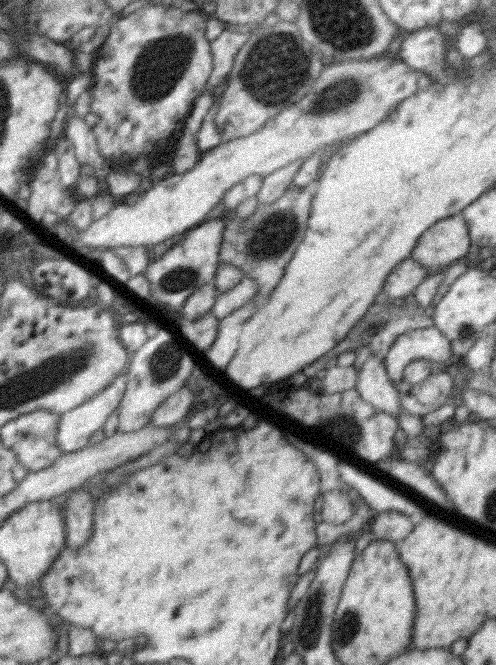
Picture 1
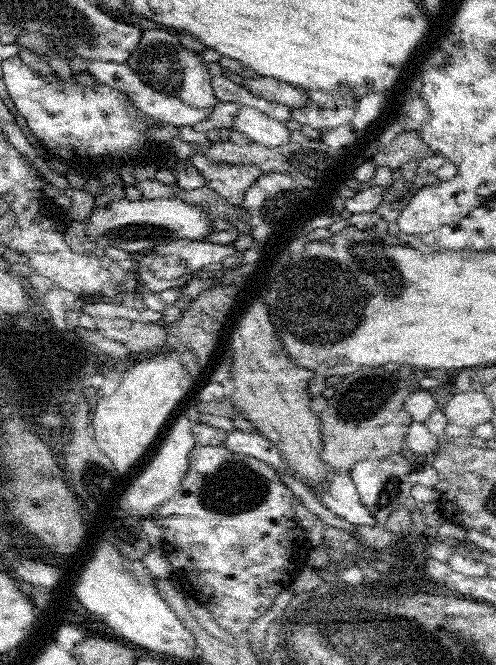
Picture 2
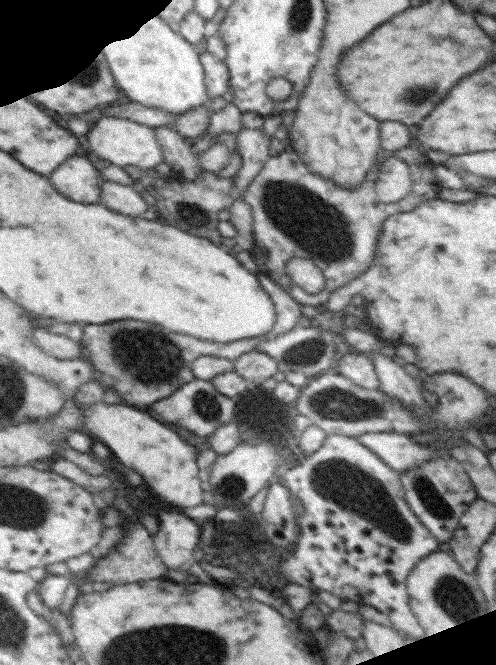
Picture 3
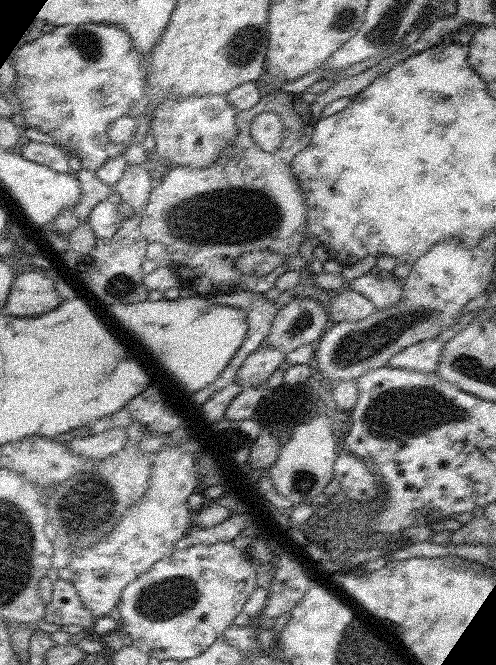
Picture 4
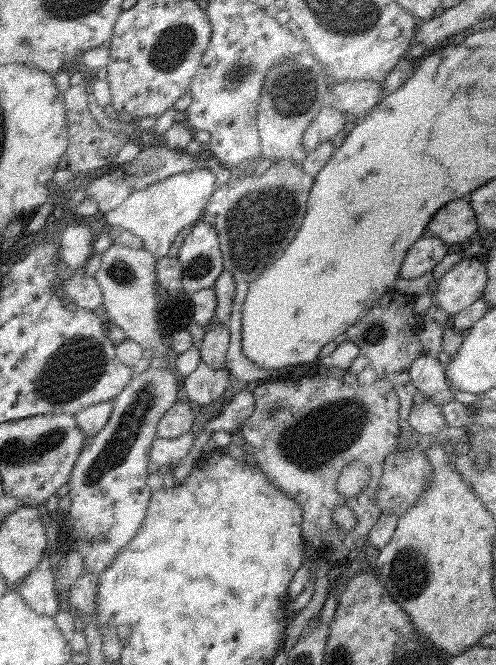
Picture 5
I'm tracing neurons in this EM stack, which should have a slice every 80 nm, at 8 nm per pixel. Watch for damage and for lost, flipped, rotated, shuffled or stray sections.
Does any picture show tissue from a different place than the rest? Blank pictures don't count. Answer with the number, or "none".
2

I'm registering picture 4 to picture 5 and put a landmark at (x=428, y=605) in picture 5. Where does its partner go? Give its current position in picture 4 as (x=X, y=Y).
(x=244, y=11)

